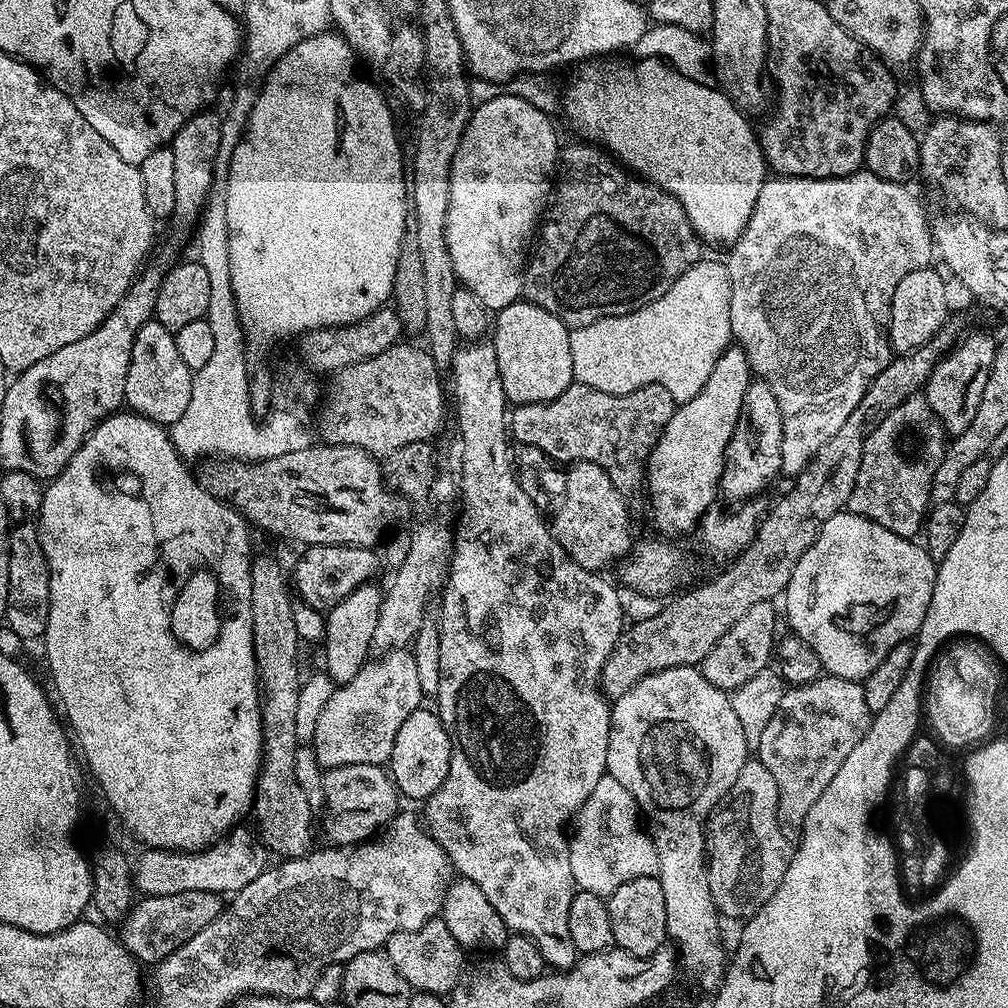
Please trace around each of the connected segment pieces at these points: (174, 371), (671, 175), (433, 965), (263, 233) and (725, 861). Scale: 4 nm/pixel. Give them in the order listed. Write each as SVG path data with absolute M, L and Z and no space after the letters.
M155 318L150 319L134 338L130 370L126 370L124 404L137 416L145 416L156 424L171 426L178 422L178 418L182 418L182 413L190 403L193 375L194 372L178 354L173 333Z
M620 58L609 59L609 64L588 62L579 69L576 81L562 96L562 112L564 108L569 126L580 135L577 137L595 142L641 180L678 198L705 245L735 244L742 230L746 230L750 214L754 214L758 190L770 176L757 133L754 128L752 132L744 117L747 115L719 87L694 82L663 60L636 58L633 64L627 64L616 59Z
M443 919L431 920L426 926L409 932L396 932L388 939L386 955L398 969L398 974L410 982L418 992L433 992L435 996L447 997L456 988L461 972L465 971L465 949L455 941L454 935L444 924Z
M335 30L319 33L299 42L277 62L264 77L257 94L253 112L230 162L229 186L226 193L226 226L230 246L230 282L240 315L240 326L254 334L278 334L288 338L291 332L303 334L316 328L341 328L357 324L372 316L392 300L395 266L403 230L410 223L410 194L403 181L403 151L396 137L396 124L392 121L392 108L388 100L368 80L356 76L357 57L349 44Z
M749 758L738 773L734 786L730 786L728 795L712 812L706 821L706 863L710 894L716 903L716 911L721 917L743 922L763 906L778 890L782 878L792 861L793 841L782 834L778 826L778 788L766 766L759 758Z

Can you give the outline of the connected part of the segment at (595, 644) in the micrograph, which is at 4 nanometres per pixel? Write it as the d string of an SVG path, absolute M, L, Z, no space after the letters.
M484 338L461 343L452 356L450 371L450 392L451 395L452 392L456 395L456 420L460 423L458 500L464 503L464 509L460 512L460 525L454 528L454 551L451 553L450 567L442 584L444 597L440 600L440 612L438 611L440 635L444 637L444 668L472 668L472 688L480 688L480 696L476 696L476 700L484 700L484 704L496 704L496 712L492 712L492 724L480 724L480 728L472 724L472 732L468 732L468 736L484 736L484 732L492 728L492 732L500 732L500 740L504 740L504 744L472 744L472 748L464 748L464 744L453 744L446 782L442 782L440 789L431 798L423 801L422 823L438 842L438 846L442 846L442 850L452 862L453 869L463 879L476 884L482 890L487 901L502 918L509 933L533 940L538 950L542 950L542 958L549 969L567 970L576 965L578 953L574 946L574 938L570 938L568 925L570 902L577 887L570 870L570 836L566 829L573 823L586 798L590 798L590 790L598 786L598 782L608 770L606 754L610 740L612 710L609 697L601 689L600 675L626 627L624 604L610 581L603 580L603 575L578 566L578 562L574 562L566 554L566 550L562 550L562 546L552 537L551 527L546 523L545 517L544 520L540 517L538 504L522 490L519 475L514 468L512 472L513 445L510 443L510 424L506 419L506 409L510 401L506 399L502 390L502 374L498 374L498 354L494 346Z

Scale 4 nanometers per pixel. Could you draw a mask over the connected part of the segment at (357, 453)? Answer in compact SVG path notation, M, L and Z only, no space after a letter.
M320 442L311 448L294 450L269 460L245 462L216 458L205 464L208 465L198 472L198 479L206 491L235 508L249 525L257 529L260 527L262 531L281 536L284 540L297 540L300 546L352 544L356 548L375 549L384 531L395 522L400 512L401 501L385 484L381 461L366 450L354 446Z

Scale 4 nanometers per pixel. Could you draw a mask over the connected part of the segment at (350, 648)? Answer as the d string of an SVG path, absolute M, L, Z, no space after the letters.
M376 582L360 584L342 602L338 602L326 612L326 634L322 641L324 648L323 671L328 673L333 685L339 686L350 682L362 670L373 651L375 627L378 626L379 612L384 602L382 588Z

